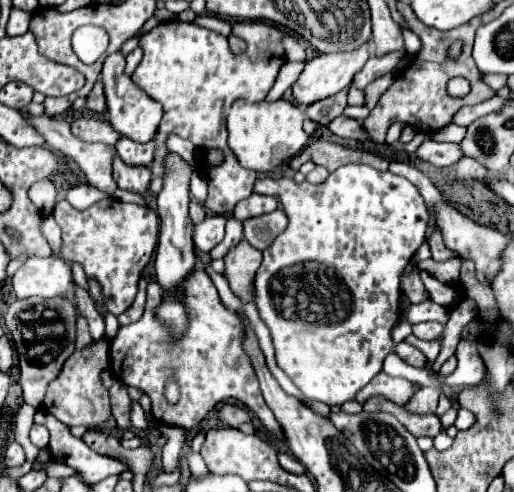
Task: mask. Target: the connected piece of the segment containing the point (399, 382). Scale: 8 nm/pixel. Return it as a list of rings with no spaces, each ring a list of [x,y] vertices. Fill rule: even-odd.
[[[381,371],[361,392],[361,400],[381,396],[385,400],[391,400],[397,406],[407,404],[413,394],[417,392],[417,386],[413,382],[402,378],[395,378]]]

